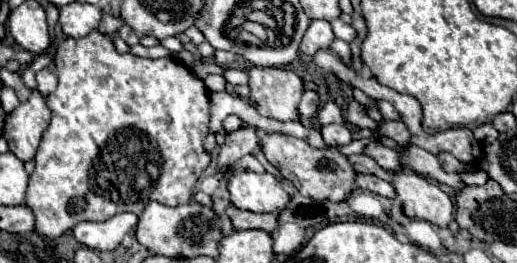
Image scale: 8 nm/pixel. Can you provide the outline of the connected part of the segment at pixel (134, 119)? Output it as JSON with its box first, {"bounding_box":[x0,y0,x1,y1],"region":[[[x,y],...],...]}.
{"bounding_box":[24,30,210,238],"region":[[[98,30],[84,38],[62,40],[56,46],[54,64],[58,88],[46,98],[52,120],[34,158],[36,168],[24,198],[36,218],[34,230],[44,238],[58,238],[74,228],[76,222],[104,222],[122,212],[122,188],[124,212],[136,216],[152,200],[152,192],[154,200],[164,206],[190,202],[196,180],[210,164],[210,154],[204,150],[210,122],[206,84],[176,58],[148,60],[134,54],[118,54],[112,40]]]}

